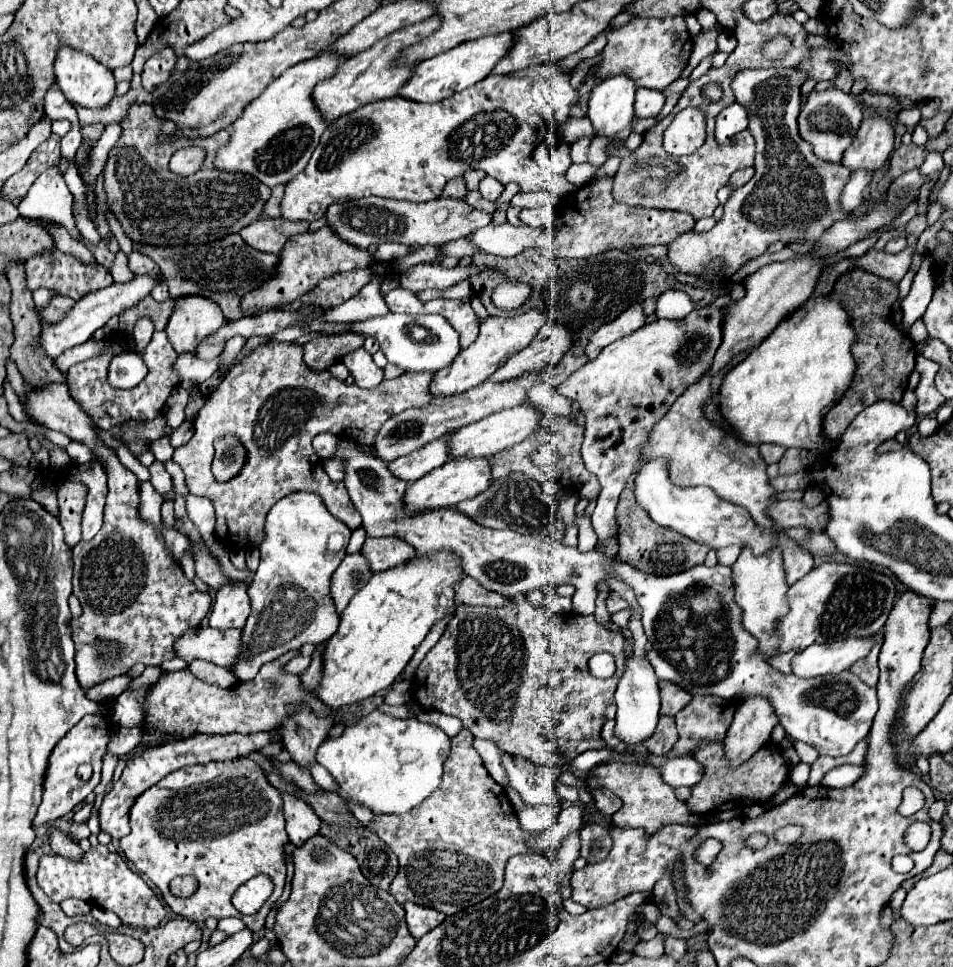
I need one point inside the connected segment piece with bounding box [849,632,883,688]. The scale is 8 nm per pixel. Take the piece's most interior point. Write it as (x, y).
(866, 668)

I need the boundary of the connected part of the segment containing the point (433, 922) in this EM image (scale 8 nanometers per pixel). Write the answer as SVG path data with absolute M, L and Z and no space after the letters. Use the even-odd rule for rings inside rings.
M405 902L403 904L405 912L407 912L407 926L409 932L419 940L423 934L431 932L435 926L439 926L445 920L443 912L435 912L433 908L425 908L425 906L417 906L413 902Z

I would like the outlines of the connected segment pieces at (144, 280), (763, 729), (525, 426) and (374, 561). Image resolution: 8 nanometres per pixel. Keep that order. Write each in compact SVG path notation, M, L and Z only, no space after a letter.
M135 276L127 284L111 284L111 286L103 288L103 290L97 290L97 292L91 292L91 294L83 296L79 302L73 304L73 308L65 314L63 320L59 320L55 324L49 324L49 326L43 326L41 336L39 336L39 346L43 348L43 352L49 358L57 358L67 348L73 348L73 346L79 346L79 344L87 342L91 338L91 334L95 330L99 330L113 316L119 316L123 310L133 308L137 304L137 300L149 296L153 286L159 284L159 282L161 282L159 278L157 280L149 280L149 276Z
M745 698L723 740L725 756L733 768L747 762L759 748L769 742L771 730L779 724L773 706L761 698Z
M523 404L523 406L515 406L515 408L507 408L501 412L495 412L493 416L487 416L475 424L469 424L465 428L459 428L457 432L453 432L447 440L447 454L451 460L455 458L487 458L493 456L501 450L507 450L515 444L519 444L521 440L525 440L531 432L535 432L537 428L537 420L541 418L539 412L535 412L533 404Z
M397 536L385 538L367 538L361 554L367 558L373 574L395 568L405 560L415 556L415 548Z

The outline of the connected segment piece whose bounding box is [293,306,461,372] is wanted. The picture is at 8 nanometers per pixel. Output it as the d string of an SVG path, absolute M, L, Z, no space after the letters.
M313 306L313 312L305 320L295 320L293 324L305 326L307 332L321 334L321 336L339 336L345 332L361 334L363 338L375 338L381 346L381 352L387 356L391 364L401 366L407 372L437 372L437 368L445 368L453 356L457 356L459 348L459 336L455 328L451 328L449 322L445 322L443 316L431 314L431 316L411 316L411 314L387 314L369 318L363 322L341 322L341 324L329 324L325 320L325 308Z

